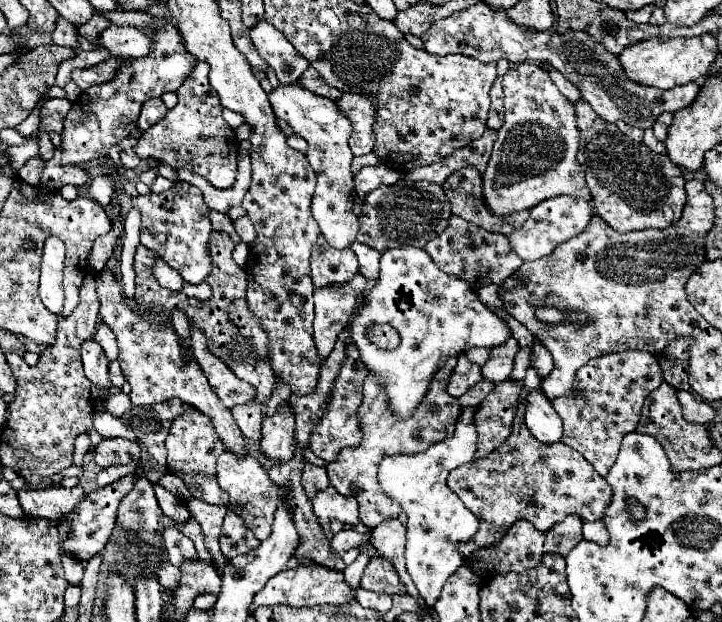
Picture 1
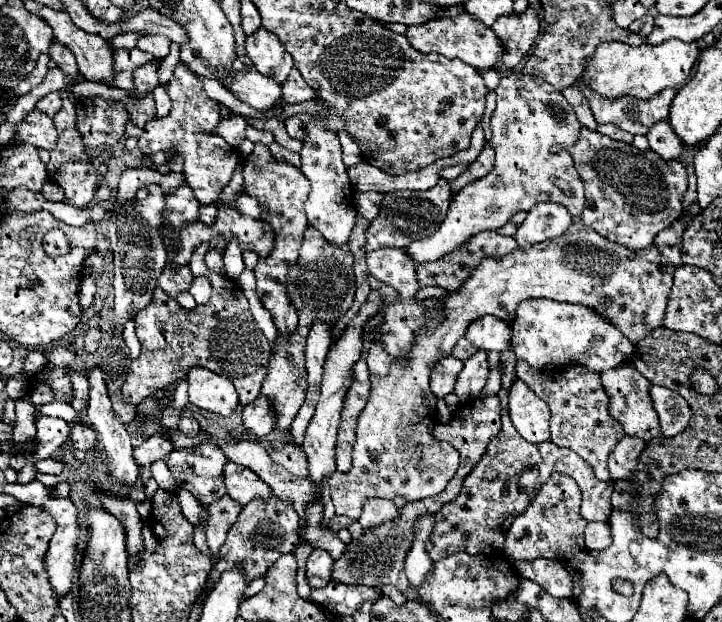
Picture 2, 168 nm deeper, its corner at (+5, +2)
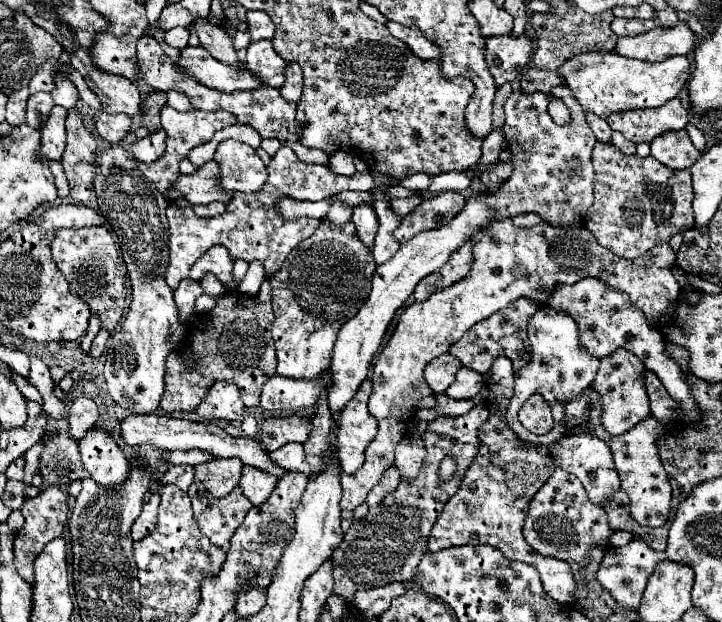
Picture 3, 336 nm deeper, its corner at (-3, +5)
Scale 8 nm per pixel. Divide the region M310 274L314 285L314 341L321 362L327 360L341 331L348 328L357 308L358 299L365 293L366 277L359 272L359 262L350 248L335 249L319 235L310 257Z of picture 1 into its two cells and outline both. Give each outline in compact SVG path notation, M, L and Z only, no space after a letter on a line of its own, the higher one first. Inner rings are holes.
M319 235L310 257L310 274L314 288L341 285L359 272L359 262L350 248L335 249Z
M357 272L347 283L314 288L313 337L321 362L329 357L341 331L348 328L366 283L366 277Z

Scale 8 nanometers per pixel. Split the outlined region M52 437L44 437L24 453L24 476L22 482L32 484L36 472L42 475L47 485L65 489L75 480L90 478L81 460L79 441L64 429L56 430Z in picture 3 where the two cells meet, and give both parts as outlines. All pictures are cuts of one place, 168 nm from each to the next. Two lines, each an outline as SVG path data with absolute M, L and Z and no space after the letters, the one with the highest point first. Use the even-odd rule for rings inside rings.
M64 429L56 430L57 434L45 438L45 448L40 455L38 473L47 485L65 489L75 480L90 478L81 460L79 441Z
M45 437L38 440L35 444L32 445L32 448L24 453L25 464L24 464L24 476L22 482L26 485L32 484L32 479L34 474L38 471L40 465L40 455L45 448Z

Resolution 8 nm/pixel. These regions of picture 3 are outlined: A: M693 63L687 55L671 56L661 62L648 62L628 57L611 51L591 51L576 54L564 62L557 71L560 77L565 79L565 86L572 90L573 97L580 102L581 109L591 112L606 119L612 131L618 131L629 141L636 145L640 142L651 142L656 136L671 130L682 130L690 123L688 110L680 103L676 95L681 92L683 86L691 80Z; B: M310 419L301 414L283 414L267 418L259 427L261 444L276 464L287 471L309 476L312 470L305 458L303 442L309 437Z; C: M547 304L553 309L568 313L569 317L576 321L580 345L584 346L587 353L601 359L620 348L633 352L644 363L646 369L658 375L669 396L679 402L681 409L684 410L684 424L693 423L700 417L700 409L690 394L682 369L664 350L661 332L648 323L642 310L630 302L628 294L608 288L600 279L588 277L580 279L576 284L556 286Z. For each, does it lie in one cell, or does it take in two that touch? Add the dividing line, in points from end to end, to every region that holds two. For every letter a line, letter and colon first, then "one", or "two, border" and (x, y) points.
A: two, border (675, 97), (672, 97), (662, 105), (613, 112), (604, 118)
B: two, border (302, 443), (286, 442), (280, 447), (269, 451)
C: one

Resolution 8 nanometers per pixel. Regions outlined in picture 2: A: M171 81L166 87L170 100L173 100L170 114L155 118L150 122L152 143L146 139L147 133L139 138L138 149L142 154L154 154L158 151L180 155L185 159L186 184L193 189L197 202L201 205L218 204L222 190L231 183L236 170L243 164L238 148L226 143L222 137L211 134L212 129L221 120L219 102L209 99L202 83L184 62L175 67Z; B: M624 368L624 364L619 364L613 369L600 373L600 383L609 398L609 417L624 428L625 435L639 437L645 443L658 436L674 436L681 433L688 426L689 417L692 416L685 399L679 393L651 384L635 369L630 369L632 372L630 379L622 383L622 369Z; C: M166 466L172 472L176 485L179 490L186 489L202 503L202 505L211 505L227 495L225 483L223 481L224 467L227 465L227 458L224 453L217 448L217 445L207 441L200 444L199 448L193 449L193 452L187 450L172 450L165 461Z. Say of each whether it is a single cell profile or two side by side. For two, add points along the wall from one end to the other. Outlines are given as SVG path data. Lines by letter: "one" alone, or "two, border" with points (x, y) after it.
A: one
B: two, border (651, 384), (648, 391), (651, 404), (657, 414), (661, 435)
C: one

